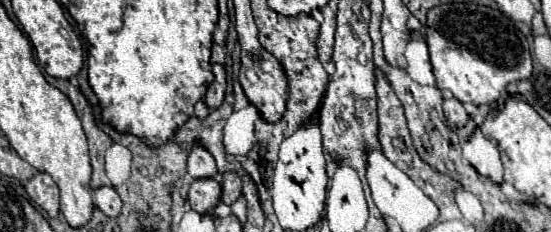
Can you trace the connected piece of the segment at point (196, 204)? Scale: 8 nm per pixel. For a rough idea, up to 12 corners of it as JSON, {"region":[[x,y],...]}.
{"region":[[215,178],[193,180],[187,200],[201,214],[213,214],[221,184]]}

